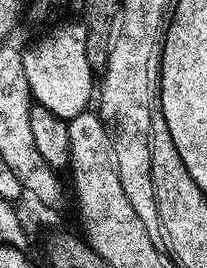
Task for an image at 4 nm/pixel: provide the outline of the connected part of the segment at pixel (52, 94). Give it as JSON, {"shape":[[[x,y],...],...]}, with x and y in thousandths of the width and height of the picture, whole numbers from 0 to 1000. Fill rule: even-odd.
{"shape":[[[406,78],[314,82],[227,116],[106,190],[101,220],[155,377],[300,448],[348,448],[415,422],[435,407],[430,377],[459,366],[459,269],[440,239],[420,239],[425,131]]]}

